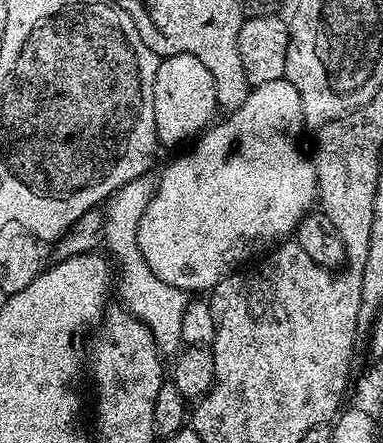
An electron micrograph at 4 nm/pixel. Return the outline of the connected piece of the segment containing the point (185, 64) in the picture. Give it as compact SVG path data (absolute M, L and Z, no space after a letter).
M175 54L169 58L160 58L158 72L154 76L154 128L156 129L156 141L161 147L180 146L187 138L195 139L217 117L217 114L214 76L210 76L206 64L202 64L198 56Z

